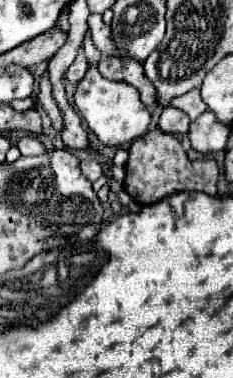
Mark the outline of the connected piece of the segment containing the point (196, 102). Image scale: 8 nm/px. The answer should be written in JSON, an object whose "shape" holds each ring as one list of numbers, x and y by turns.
{"shape":[[199,90,187,92,185,96,179,96,177,100,173,100,171,104,173,104,173,106,177,106,179,110,183,110,191,120,195,120,197,116,201,116,201,114,207,110,207,106,205,106,205,102,203,102,203,98,201,98]]}

